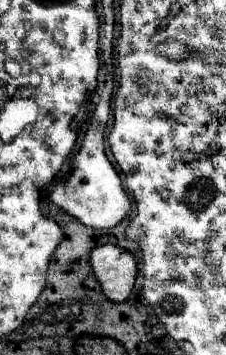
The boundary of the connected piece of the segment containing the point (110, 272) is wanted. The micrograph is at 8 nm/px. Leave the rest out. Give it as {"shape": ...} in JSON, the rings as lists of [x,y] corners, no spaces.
{"shape":[[[102,244],[92,250],[90,264],[108,300],[124,302],[130,296],[138,266],[128,250],[114,244]]]}

